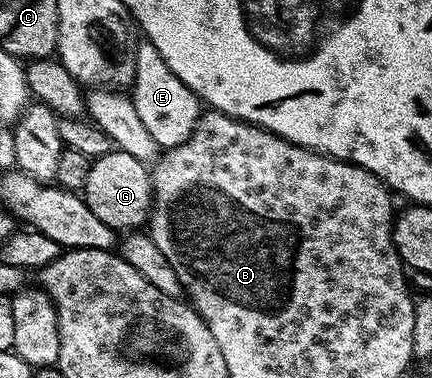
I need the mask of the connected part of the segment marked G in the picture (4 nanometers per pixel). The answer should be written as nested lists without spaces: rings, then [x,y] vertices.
[[[117,148],[90,163],[88,180],[84,189],[88,208],[104,224],[116,232],[134,232],[147,225],[150,211],[154,205],[154,184],[147,163],[128,156],[128,152]]]

